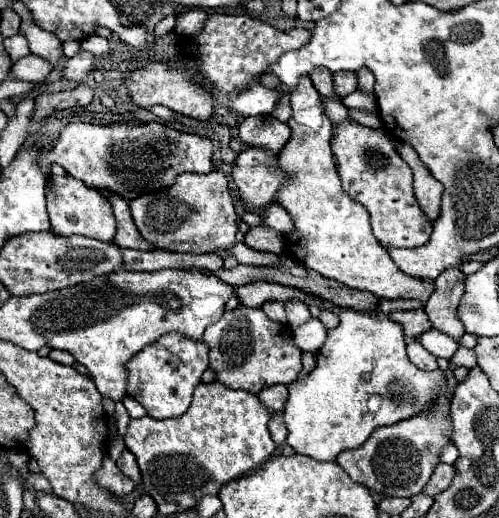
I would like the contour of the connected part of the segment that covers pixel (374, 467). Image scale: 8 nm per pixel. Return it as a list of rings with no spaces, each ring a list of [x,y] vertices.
[[[444,387],[432,411],[376,429],[362,447],[342,451],[336,459],[338,465],[344,467],[344,471],[354,481],[382,495],[412,497],[416,493],[422,493],[436,463],[440,461],[438,459],[440,451],[450,443],[452,427],[448,421],[448,405],[450,405],[450,391]]]

